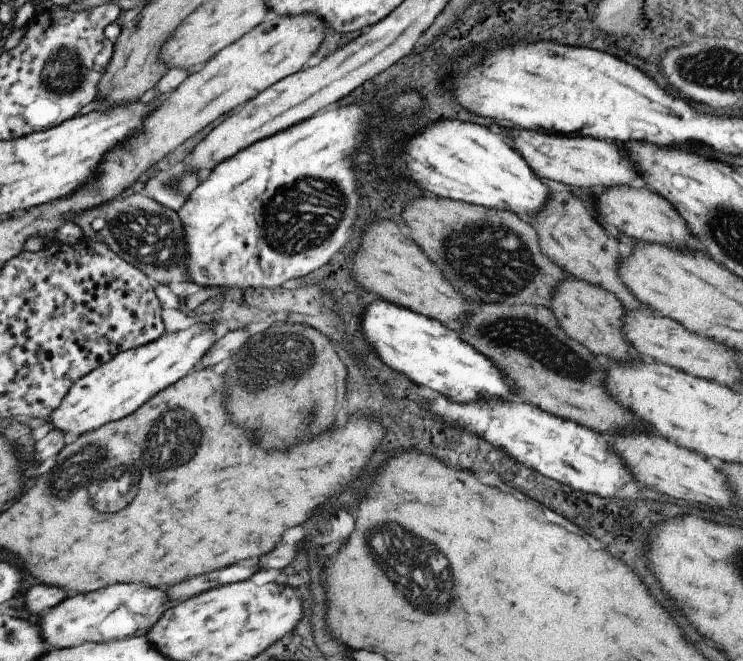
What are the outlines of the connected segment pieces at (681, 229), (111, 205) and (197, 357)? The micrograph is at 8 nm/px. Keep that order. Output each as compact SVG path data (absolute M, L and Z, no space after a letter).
M632 184L614 186L604 190L596 198L596 210L604 218L608 226L614 226L618 232L646 242L660 242L670 244L672 248L684 248L688 238L688 228L682 217L672 208L670 202L666 202L658 193L646 188L646 186L632 186Z
M143 191L127 198L112 199L110 202L84 211L70 221L81 227L84 238L108 245L120 258L137 266L144 274L152 278L154 282L167 284L168 281L170 283L171 281L186 282L191 280L187 274L185 230L178 213L151 199Z
M198 318L198 322L184 330L165 332L154 342L117 354L112 360L79 378L58 408L48 416L47 422L54 430L63 432L70 441L137 411L161 390L199 368L202 357L221 335L213 322L205 324L205 318Z

